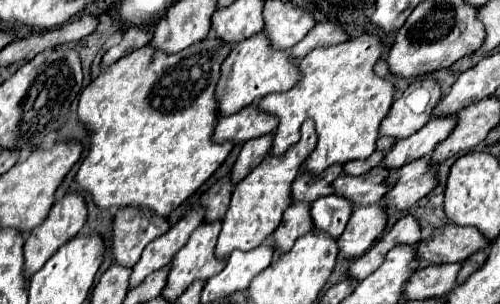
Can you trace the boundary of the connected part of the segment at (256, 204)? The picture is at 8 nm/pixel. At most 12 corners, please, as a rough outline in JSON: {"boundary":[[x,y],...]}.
{"boundary":[[315,123],[241,183],[217,257],[265,243],[291,203],[291,183],[315,149]]}

